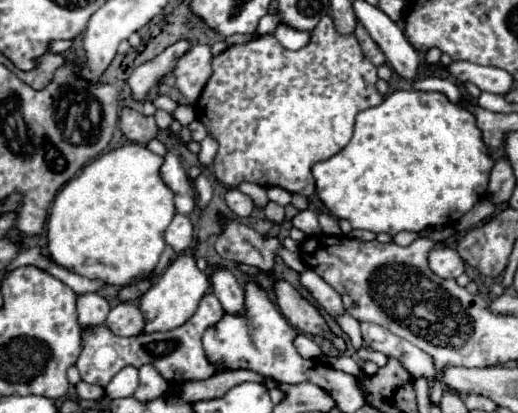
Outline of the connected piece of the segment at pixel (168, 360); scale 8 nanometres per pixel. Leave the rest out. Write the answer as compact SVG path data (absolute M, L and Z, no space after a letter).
M208 293L198 305L198 311L180 327L170 331L156 331L156 333L142 333L136 337L120 337L114 335L106 325L82 327L82 353L78 357L78 371L82 381L106 387L110 379L124 367L134 365L140 369L142 365L154 365L156 371L168 383L184 385L188 381L204 381L218 373L218 365L212 363L202 347L202 335L208 327L214 327L224 317L224 309L216 295Z

